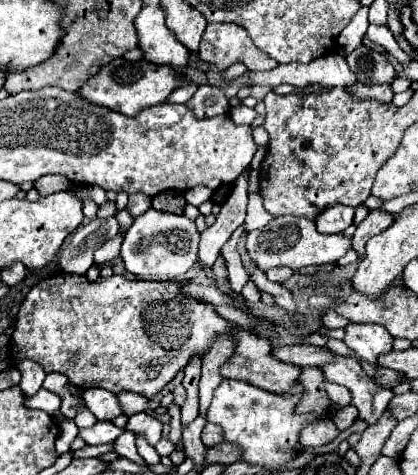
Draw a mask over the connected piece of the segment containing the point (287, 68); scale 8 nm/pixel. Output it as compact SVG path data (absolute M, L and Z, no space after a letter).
M341 54L321 56L309 64L285 64L267 72L247 70L247 78L251 84L261 84L267 88L277 88L283 84L291 84L295 88L307 84L323 84L323 86L349 86L359 82L349 70L345 58Z

